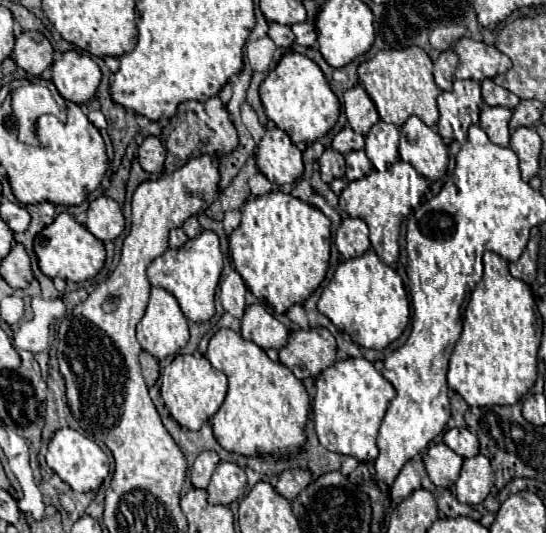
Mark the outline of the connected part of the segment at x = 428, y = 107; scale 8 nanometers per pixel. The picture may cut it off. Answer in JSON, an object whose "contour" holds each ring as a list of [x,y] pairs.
{"contour":[[[409,46],[405,50],[381,50],[373,58],[365,60],[359,68],[359,82],[375,102],[383,122],[401,128],[409,116],[419,116],[427,126],[435,126],[439,120],[437,96],[441,88],[433,80],[433,62],[419,46]]]}

